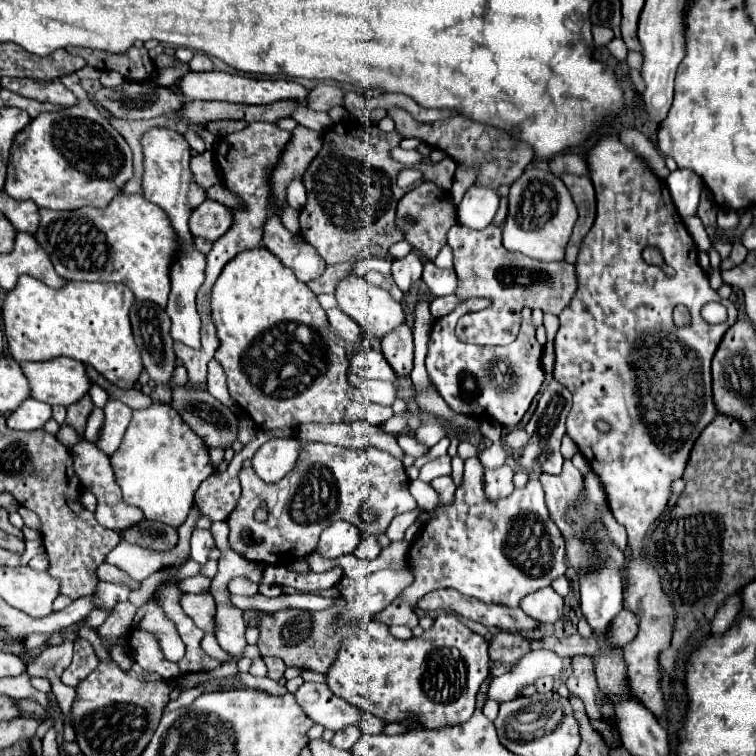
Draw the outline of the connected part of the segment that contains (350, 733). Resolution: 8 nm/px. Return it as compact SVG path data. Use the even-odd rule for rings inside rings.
M348 725L348 727L344 727L344 729L340 729L340 731L334 733L334 737L332 737L332 745L336 745L338 749L346 749L346 751L350 751L352 745L360 739L360 735L362 735L362 731L360 731L358 725Z

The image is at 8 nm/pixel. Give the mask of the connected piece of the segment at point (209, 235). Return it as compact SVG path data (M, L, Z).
M204 199L190 215L190 233L196 237L204 237L210 241L216 241L220 235L224 235L234 223L234 215L228 207L214 199Z

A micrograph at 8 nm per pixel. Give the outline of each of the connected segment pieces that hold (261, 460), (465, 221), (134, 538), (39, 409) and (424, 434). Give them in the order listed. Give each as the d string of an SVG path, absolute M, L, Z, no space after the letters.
M270 439L252 457L252 467L266 483L276 483L288 475L300 455L298 439Z
M472 185L458 205L458 223L468 229L486 229L498 211L496 189L480 189Z
M140 521L132 529L122 533L122 539L136 543L154 551L170 551L178 543L176 529L168 529L168 525L158 525L156 521Z
M30 399L30 401L24 401L14 413L10 413L6 421L8 421L8 427L12 429L36 431L36 429L42 429L50 417L52 417L52 407L48 403Z
M428 415L428 417L422 421L422 425L416 429L416 439L418 439L420 443L428 445L428 447L436 445L444 435L446 435L446 433L444 433L442 421L436 419L436 417L430 417L430 415Z

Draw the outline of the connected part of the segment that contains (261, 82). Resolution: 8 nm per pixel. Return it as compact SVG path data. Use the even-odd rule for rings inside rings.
M210 71L210 73L186 73L184 81L178 81L178 87L184 97L190 99L204 99L204 101L232 101L232 103L252 103L252 105L268 105L276 101L304 101L308 91L296 83L296 81L286 81L286 79L252 79L252 77L242 77L242 75L230 75L230 73L220 73L220 71Z

